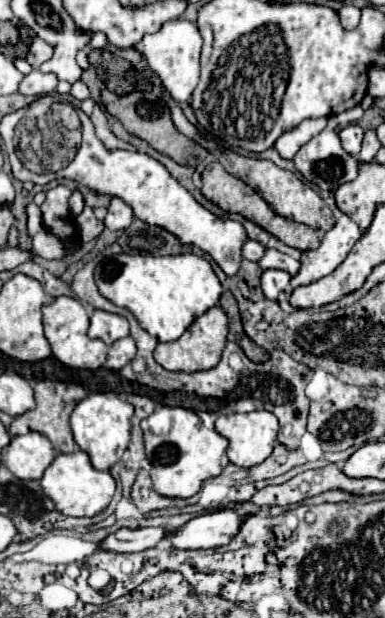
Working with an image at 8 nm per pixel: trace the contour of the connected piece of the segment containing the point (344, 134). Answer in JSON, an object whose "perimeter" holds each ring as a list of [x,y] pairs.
{"perimeter":[[[349,124],[347,128],[343,128],[343,130],[339,132],[339,138],[341,138],[343,148],[345,148],[353,158],[357,158],[359,148],[361,148],[361,140],[363,140],[363,128],[359,128],[357,124]]]}

